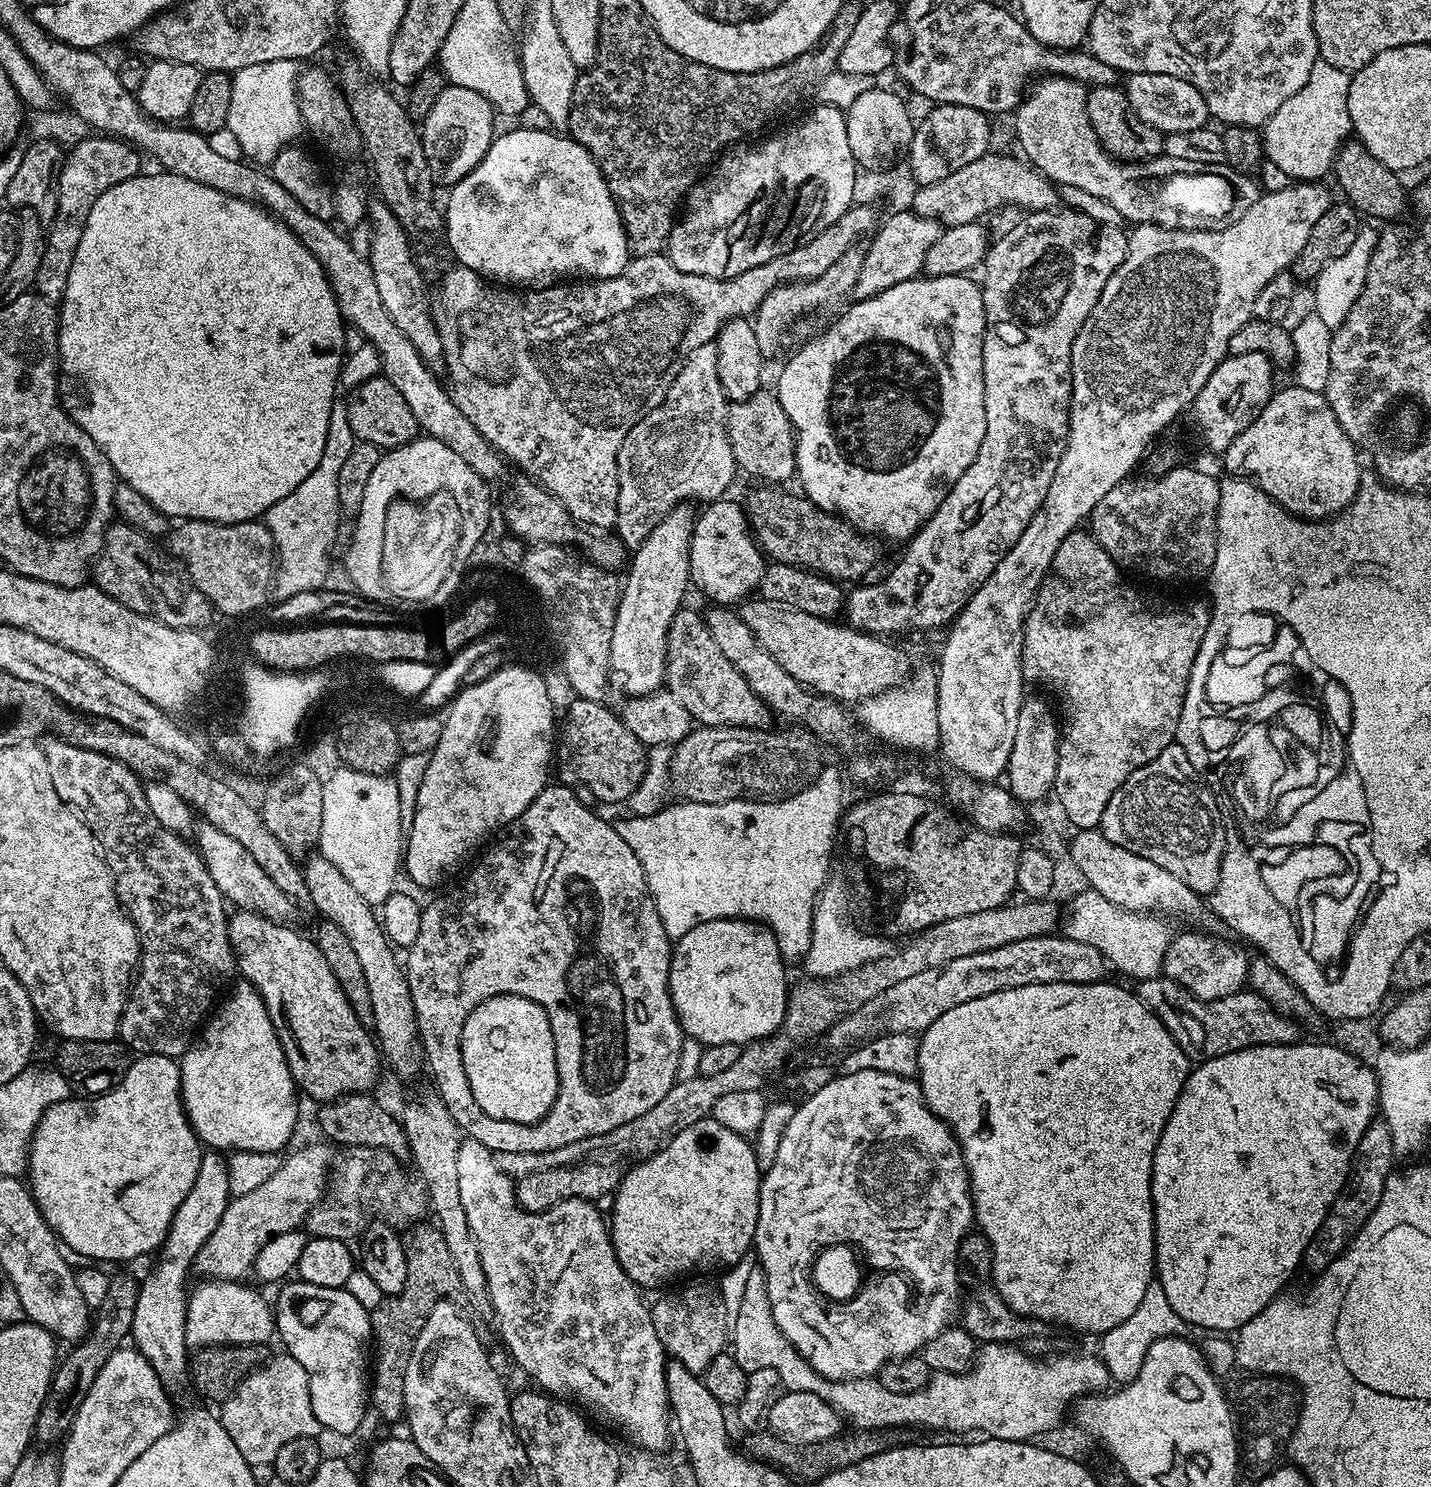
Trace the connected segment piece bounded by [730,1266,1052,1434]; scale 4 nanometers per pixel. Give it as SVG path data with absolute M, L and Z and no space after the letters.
M759 1266L754 1267L747 1279L746 1291L743 1292L742 1303L738 1313L736 1326L731 1329L730 1340L732 1355L747 1372L754 1370L776 1370L782 1378L785 1391L818 1394L827 1400L845 1421L853 1420L860 1430L905 1430L904 1428L937 1428L940 1432L973 1432L980 1434L983 1428L988 1428L988 1416L992 1420L1024 1420L1024 1424L1032 1424L1032 1420L1052 1420L1052 1412L1036 1412L1036 1359L1035 1355L1027 1356L1019 1352L1019 1347L1009 1344L980 1344L976 1359L966 1372L937 1372L929 1375L923 1388L910 1394L894 1394L894 1390L886 1390L879 1379L865 1378L863 1380L828 1380L820 1376L809 1366L801 1355L798 1355L792 1344L778 1330L768 1305L766 1294L766 1278Z

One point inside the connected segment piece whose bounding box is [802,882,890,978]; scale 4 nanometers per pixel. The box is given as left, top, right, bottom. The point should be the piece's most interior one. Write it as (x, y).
(837, 945)

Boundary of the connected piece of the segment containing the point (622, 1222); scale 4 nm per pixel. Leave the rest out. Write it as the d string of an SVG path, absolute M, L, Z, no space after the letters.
M714 1119L699 1120L694 1122L694 1126L686 1126L686 1130L682 1130L682 1134L674 1137L662 1150L633 1163L636 1165L629 1172L625 1171L621 1175L614 1199L611 1201L613 1204L612 1220L610 1216L610 1235L622 1270L641 1289L647 1290L647 1288L656 1288L659 1284L668 1284L671 1280L686 1275L687 1272L708 1272L711 1268L716 1267L720 1267L720 1270L727 1270L750 1252L756 1239L756 1227L758 1226L762 1164L760 1168L759 1162L756 1161L756 1152L748 1144L751 1143L745 1137L734 1134L734 1130L726 1130L726 1126L722 1126Z

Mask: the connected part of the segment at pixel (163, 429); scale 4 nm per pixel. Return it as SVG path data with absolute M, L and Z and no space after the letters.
M156 170L153 176L141 174L126 182L118 182L110 186L110 190L106 190L106 194L102 194L98 202L94 202L94 210L90 210L90 218L86 218L86 230L82 230L82 242L78 242L78 251L74 253L74 263L70 265L70 278L66 278L66 290L64 299L58 305L58 315L60 317L60 333L58 334L60 405L68 411L68 417L73 422L82 426L82 430L86 430L90 438L94 438L94 442L106 454L117 477L123 483L134 486L134 490L138 490L138 494L142 494L146 502L153 504L165 516L169 518L180 516L176 518L181 521L213 520L216 524L240 524L244 520L259 521L264 513L270 510L270 506L274 506L274 502L282 502L282 498L286 498L286 494L290 494L294 486L300 485L322 459L322 450L326 450L326 430L330 426L330 410L332 403L338 399L336 390L338 391L340 383L340 368L346 357L346 349L344 350L346 323L340 316L338 302L332 293L328 275L322 270L318 258L314 258L314 254L310 254L310 250L302 246L302 242L282 221L269 214L260 205L252 204L242 198L234 198L230 194L222 194L222 190L210 190L210 186L202 186L202 182L190 182L190 178L163 170Z

